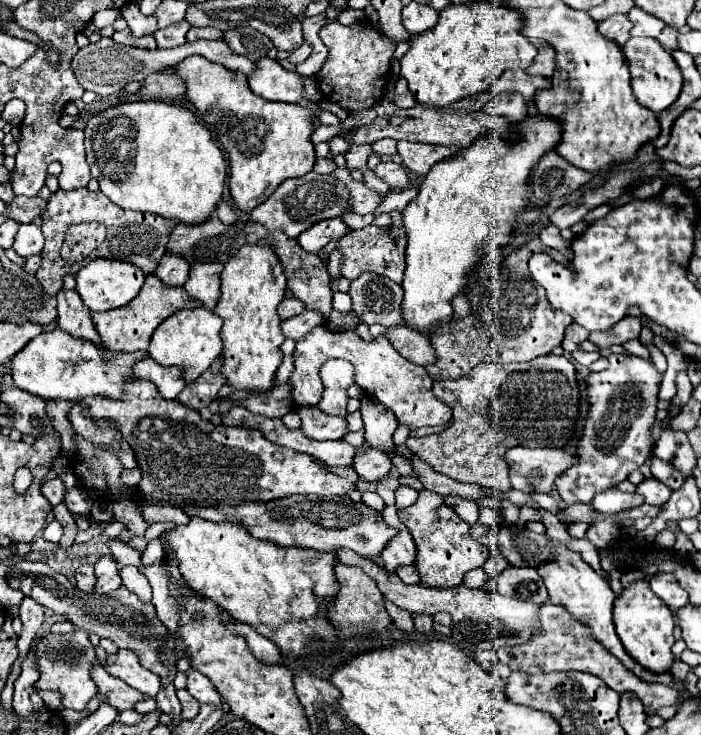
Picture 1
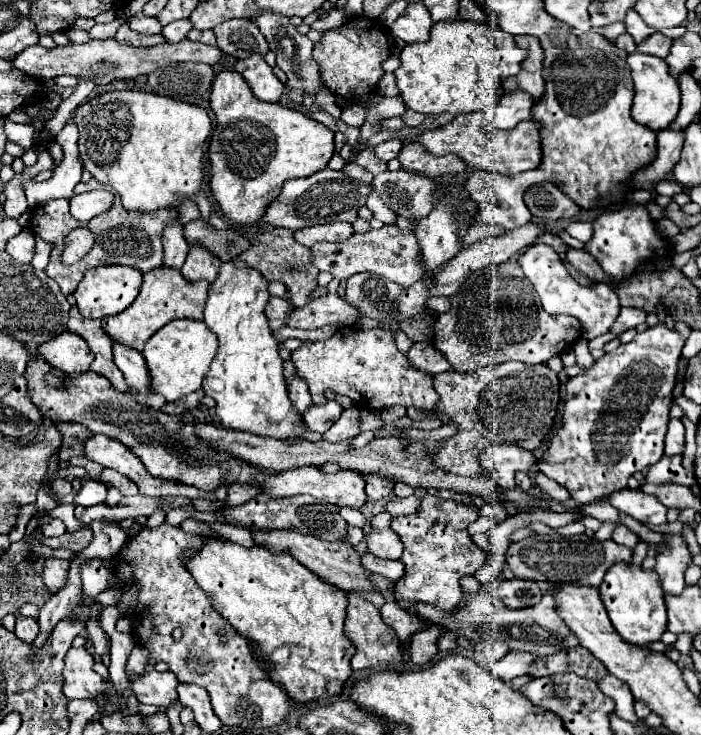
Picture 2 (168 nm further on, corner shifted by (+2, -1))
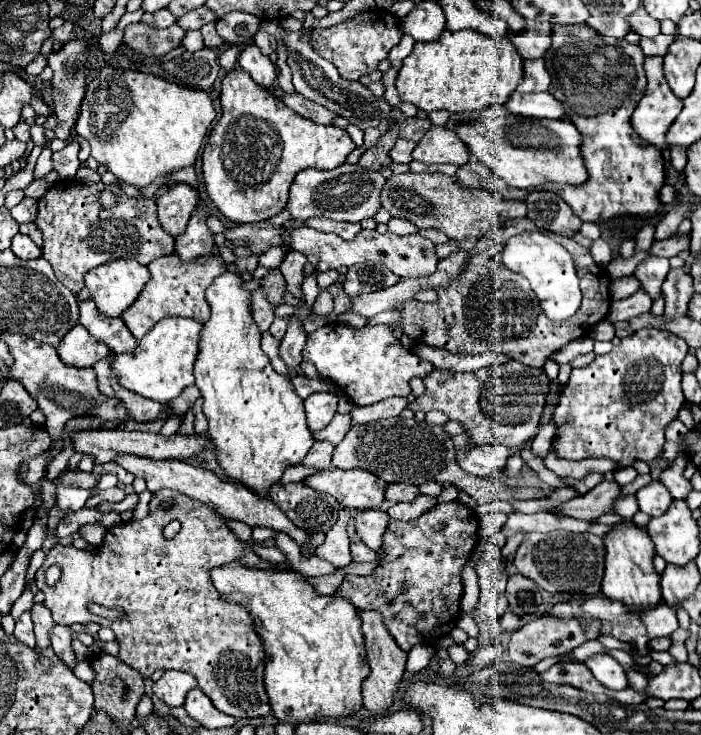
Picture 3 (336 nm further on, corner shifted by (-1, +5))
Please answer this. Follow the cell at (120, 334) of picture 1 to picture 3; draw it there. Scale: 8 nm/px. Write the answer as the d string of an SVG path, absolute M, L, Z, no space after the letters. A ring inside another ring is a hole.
M176 254L162 256L158 260L152 260L148 264L150 280L136 298L136 302L122 314L124 324L132 332L136 340L142 340L142 336L162 318L166 316L188 316L204 324L210 318L210 306L204 298L204 290L212 284L216 276L220 276L226 266L224 260L218 256L212 256L212 260L196 260L196 262L182 262Z

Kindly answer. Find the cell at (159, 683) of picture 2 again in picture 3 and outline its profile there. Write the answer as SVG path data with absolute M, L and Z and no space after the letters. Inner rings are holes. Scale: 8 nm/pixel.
M166 670L160 680L152 684L152 692L168 706L182 706L186 692L196 686L196 678L190 672Z

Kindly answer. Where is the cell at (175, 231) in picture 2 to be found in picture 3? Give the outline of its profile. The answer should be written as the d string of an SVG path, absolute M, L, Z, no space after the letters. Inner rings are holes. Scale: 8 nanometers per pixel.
M178 184L168 188L166 194L158 198L158 220L172 238L184 234L184 228L196 208L198 192L192 190L188 184Z

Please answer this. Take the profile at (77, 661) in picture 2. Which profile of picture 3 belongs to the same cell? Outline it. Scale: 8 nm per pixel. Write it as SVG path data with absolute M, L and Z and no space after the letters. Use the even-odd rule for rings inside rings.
M56 624L54 630L50 632L50 640L52 640L52 648L56 652L56 656L70 668L74 670L78 664L78 658L72 650L72 630L68 626L60 626Z

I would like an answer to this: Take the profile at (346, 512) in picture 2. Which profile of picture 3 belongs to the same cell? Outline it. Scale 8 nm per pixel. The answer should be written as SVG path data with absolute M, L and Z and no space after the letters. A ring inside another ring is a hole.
M340 510L338 522L326 532L326 542L318 546L316 556L328 560L336 568L346 568L352 564L352 552L350 552L350 540L346 534L346 528L350 524L352 516L348 510Z

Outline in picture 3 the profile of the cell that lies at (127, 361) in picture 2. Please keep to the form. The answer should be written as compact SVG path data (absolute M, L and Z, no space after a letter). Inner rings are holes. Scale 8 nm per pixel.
M92 300L80 302L80 324L88 328L88 332L96 336L96 340L104 342L114 354L132 354L138 346L126 324L120 318L108 318L98 312Z

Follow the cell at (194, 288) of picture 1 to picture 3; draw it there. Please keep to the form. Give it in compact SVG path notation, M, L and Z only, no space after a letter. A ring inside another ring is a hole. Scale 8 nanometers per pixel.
M206 208L204 210L194 210L192 218L190 218L190 222L186 226L186 232L176 238L176 254L184 262L212 256L214 234L204 224L206 212L208 212Z

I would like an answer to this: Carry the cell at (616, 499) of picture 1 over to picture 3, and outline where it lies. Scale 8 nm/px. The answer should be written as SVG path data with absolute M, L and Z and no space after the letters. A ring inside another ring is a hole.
M654 480L648 486L640 488L636 492L636 500L638 500L640 510L646 512L646 514L650 514L650 516L664 514L670 508L670 504L672 504L670 492L658 480Z

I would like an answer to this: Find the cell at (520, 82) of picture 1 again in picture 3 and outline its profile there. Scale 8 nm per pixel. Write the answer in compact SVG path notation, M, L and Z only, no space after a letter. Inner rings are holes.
M544 60L524 62L524 80L520 82L520 92L542 92L550 84L550 74L544 68Z

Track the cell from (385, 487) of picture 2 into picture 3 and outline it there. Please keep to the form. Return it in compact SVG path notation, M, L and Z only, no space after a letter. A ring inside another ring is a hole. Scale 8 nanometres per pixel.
M388 484L384 490L384 498L390 502L412 502L418 494L418 488L410 484Z

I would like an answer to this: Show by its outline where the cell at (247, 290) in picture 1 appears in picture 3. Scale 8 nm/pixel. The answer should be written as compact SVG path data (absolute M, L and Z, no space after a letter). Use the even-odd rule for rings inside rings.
M226 270L218 276L210 288L206 290L206 300L212 308L212 316L204 322L202 340L200 340L200 356L194 366L196 386L204 398L204 414L208 416L208 432L212 436L212 444L218 456L224 474L246 484L262 496L268 496L268 488L276 484L288 466L300 464L306 452L314 444L314 436L306 426L304 416L304 400L296 394L288 376L278 374L270 358L260 348L260 328L256 326L250 310L250 290L246 290L246 282L238 272Z

